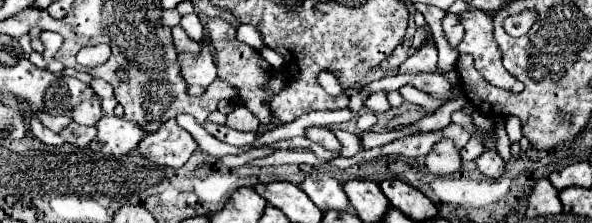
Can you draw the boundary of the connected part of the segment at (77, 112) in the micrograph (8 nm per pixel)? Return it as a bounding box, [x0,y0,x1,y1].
[71,102,103,126]

